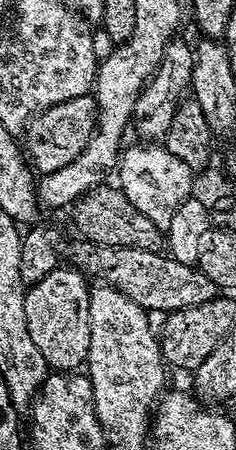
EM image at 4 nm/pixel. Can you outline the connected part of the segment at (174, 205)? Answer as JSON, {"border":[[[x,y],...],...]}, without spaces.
{"border":[[[148,141],[140,146],[144,147],[132,147],[128,152],[125,150],[119,156],[120,181],[118,181],[118,187],[124,191],[130,203],[143,216],[150,217],[154,225],[161,229],[167,229],[170,220],[174,218],[174,212],[178,210],[178,205],[182,205],[182,201],[186,201],[193,194],[194,172],[186,165],[186,161],[174,157],[174,153],[167,151],[163,145]]]}

